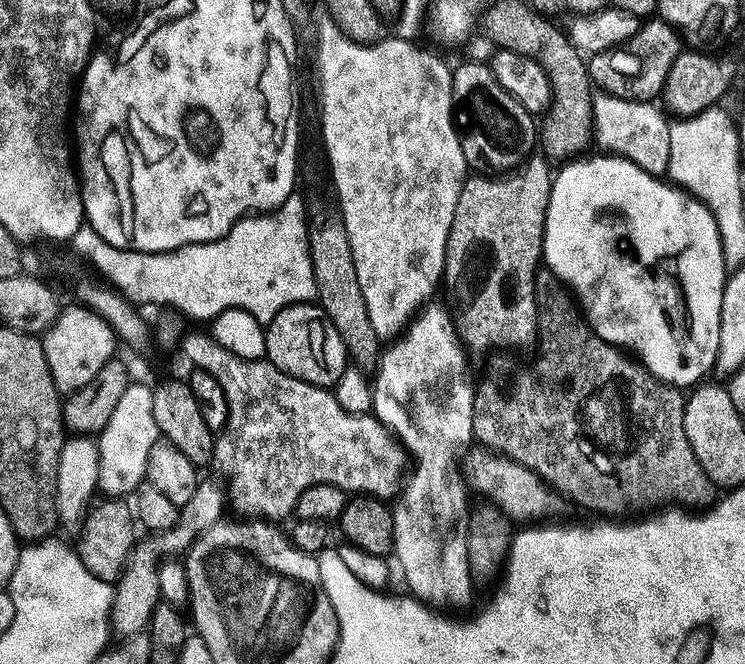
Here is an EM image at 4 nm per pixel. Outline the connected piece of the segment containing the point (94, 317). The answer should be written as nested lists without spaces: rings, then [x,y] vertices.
[[[65,307],[56,325],[42,337],[46,362],[50,364],[50,374],[54,376],[56,388],[61,394],[82,390],[82,386],[88,386],[98,374],[102,374],[102,366],[106,366],[118,356],[118,341],[111,326],[89,308],[75,307]]]

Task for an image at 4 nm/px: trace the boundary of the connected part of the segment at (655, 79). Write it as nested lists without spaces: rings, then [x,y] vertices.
[[[652,18],[641,27],[640,32],[620,48],[598,53],[591,57],[588,72],[592,83],[605,96],[623,100],[656,102],[665,95],[671,71],[681,56],[681,33],[661,18]]]

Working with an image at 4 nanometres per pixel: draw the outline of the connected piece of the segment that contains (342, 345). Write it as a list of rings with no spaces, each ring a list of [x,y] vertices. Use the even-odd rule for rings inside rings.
[[[315,303],[295,304],[282,310],[266,329],[266,359],[269,364],[282,370],[282,374],[290,374],[295,380],[315,388],[329,390],[335,389],[342,374],[346,374],[350,366],[346,342],[342,342],[342,334],[338,334],[324,309]]]

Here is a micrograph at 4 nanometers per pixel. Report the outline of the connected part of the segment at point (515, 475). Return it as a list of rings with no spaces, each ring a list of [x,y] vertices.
[[[480,446],[473,447],[471,451],[462,460],[462,479],[465,485],[475,495],[477,492],[478,495],[484,496],[480,498],[487,498],[497,508],[501,508],[509,521],[544,522],[547,521],[544,520],[547,516],[563,510],[565,501],[545,481],[541,480],[537,472],[522,466],[516,460],[510,460],[507,456],[485,450]]]

